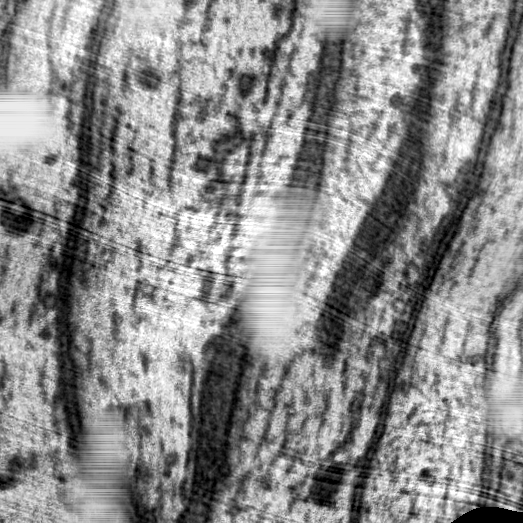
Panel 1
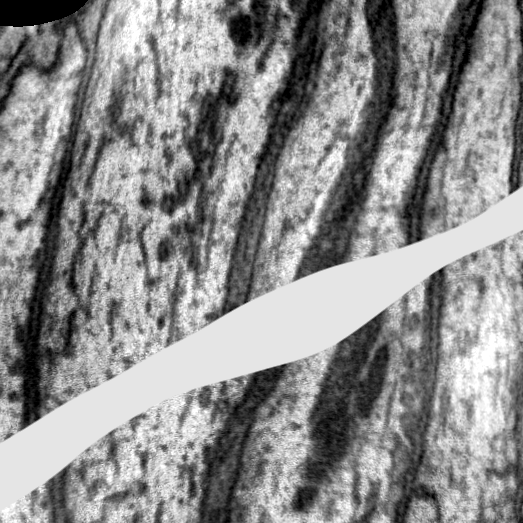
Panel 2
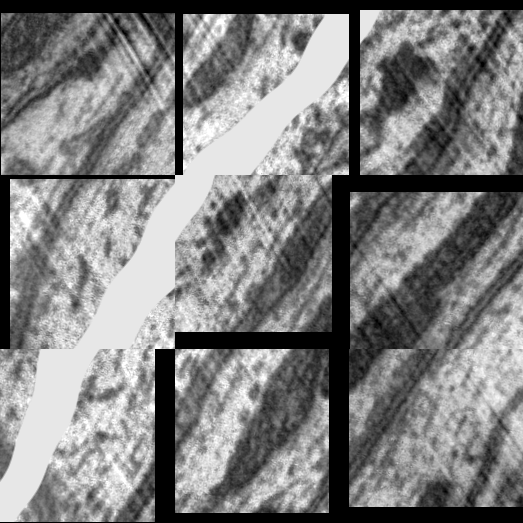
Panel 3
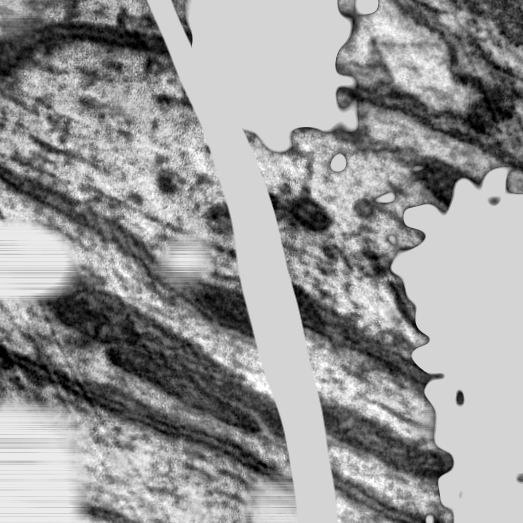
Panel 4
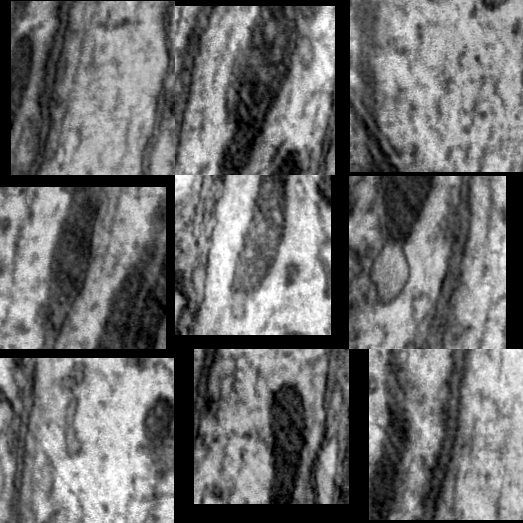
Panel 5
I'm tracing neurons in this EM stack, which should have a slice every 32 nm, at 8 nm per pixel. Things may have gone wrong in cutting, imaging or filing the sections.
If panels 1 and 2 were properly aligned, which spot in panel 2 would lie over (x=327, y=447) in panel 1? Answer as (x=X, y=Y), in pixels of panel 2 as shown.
(x=342, y=519)

